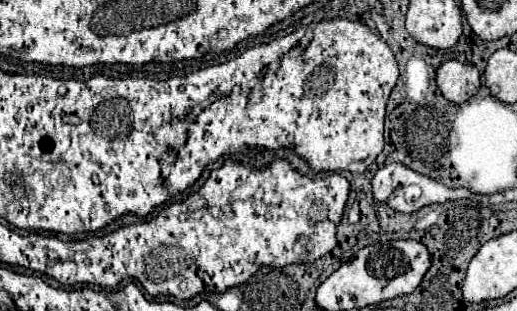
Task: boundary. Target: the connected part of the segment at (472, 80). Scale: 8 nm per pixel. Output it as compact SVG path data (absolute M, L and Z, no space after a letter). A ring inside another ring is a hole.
M455 59L441 63L437 69L437 87L453 103L465 103L479 91L479 71L473 63L459 63Z

